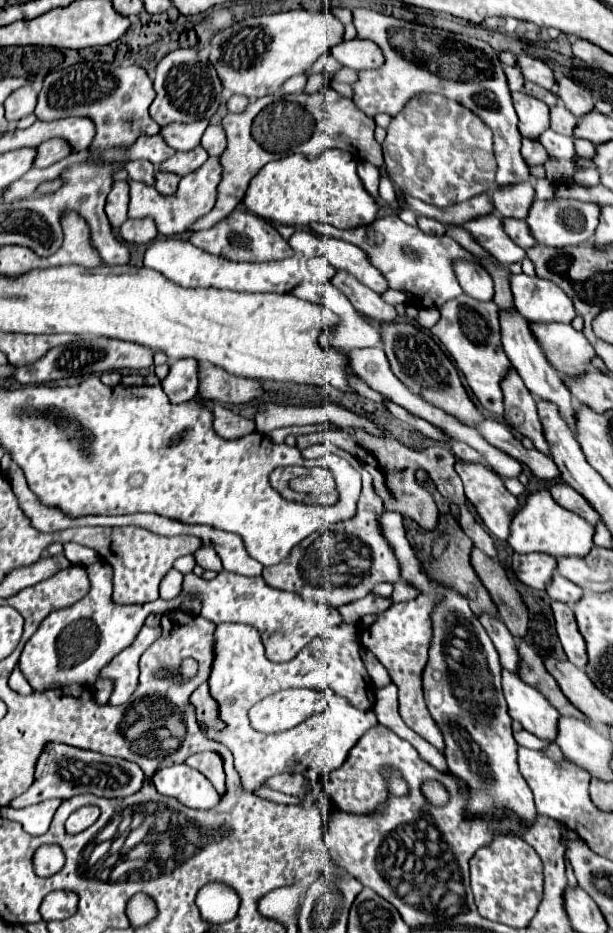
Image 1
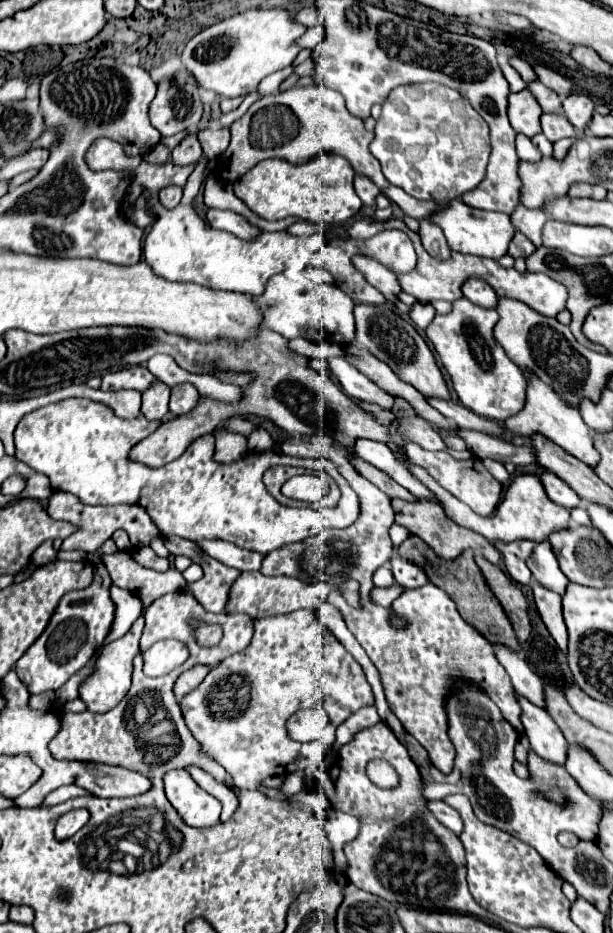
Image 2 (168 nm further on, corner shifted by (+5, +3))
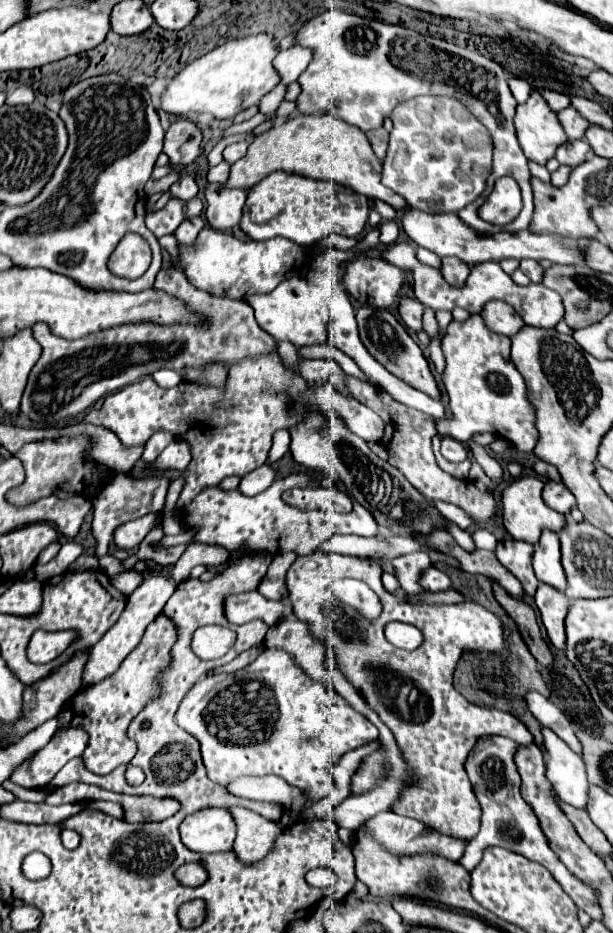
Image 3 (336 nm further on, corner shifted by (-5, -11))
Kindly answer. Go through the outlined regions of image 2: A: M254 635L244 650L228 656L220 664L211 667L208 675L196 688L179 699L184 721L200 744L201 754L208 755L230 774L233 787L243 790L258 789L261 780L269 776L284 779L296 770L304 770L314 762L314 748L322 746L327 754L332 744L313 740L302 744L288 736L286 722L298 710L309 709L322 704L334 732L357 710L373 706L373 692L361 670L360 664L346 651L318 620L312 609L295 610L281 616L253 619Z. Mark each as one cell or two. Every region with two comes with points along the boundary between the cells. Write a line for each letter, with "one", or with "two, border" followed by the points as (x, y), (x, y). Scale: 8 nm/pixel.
A: one

